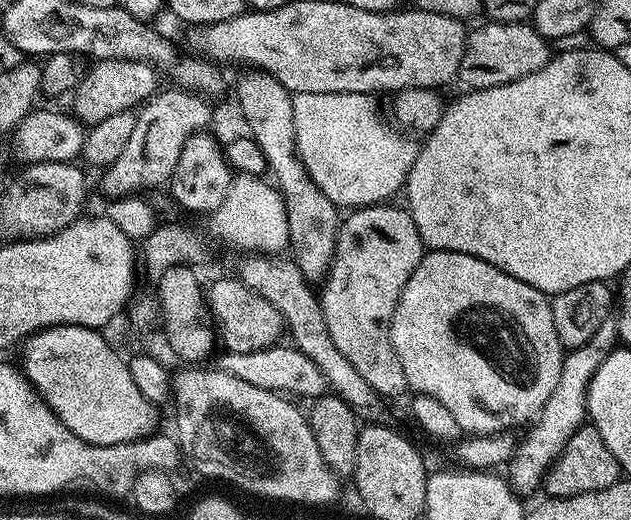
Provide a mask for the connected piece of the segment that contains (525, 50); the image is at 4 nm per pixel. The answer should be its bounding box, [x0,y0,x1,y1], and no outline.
[459,21,551,89]

